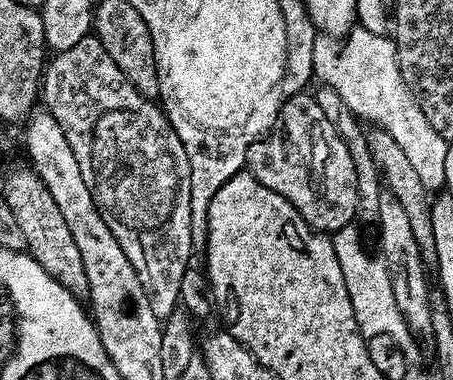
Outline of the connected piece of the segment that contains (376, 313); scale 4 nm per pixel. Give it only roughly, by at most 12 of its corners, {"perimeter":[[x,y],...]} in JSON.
{"perimeter":[[353,223],[332,234],[335,259],[366,339],[391,335],[410,363],[409,332],[385,264]]}

